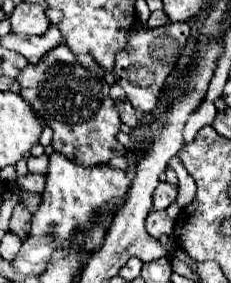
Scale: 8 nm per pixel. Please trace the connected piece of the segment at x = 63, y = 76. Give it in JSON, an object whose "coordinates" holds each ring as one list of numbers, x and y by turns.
{"coordinates":[[64,43,48,51,40,63,26,65,16,77,20,95,28,101,52,127,52,147,72,163,96,167,108,163,114,155,126,155,116,133,122,127,116,105,110,97,110,85,104,81,104,71,90,55,74,55]]}

